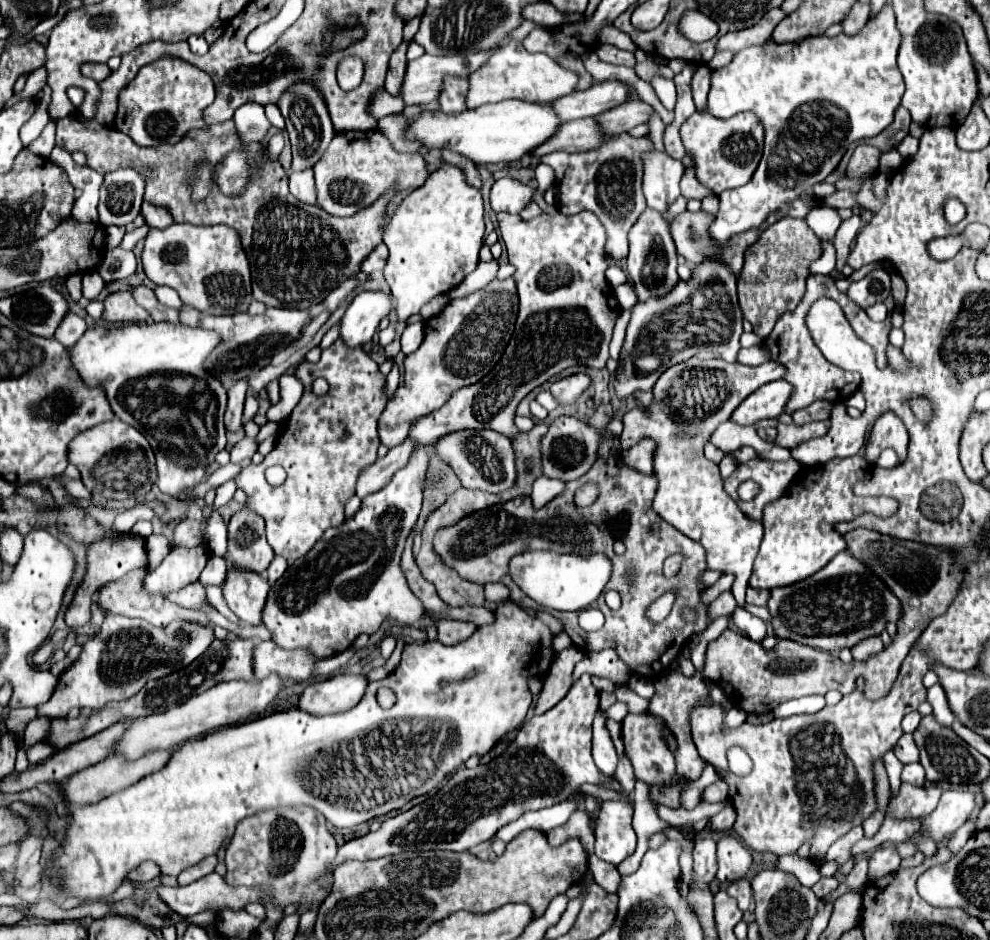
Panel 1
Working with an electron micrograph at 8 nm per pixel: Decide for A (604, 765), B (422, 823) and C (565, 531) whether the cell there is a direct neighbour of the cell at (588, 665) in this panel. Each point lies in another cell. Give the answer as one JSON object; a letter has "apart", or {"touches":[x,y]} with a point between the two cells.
{"A":"apart","B":{"touches":[580,676]},"C":{"touches":[615,654]}}

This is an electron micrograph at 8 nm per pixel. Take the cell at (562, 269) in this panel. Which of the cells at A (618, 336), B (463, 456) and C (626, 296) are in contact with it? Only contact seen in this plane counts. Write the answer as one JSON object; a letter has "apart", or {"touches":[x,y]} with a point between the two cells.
{"A":{"touches":[612,333]},"B":{"touches":[472,430]},"C":{"touches":[616,299]}}

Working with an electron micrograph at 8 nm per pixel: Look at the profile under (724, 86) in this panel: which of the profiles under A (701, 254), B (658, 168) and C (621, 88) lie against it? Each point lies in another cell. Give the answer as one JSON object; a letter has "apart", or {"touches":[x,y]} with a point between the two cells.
{"A":{"touches":[740,232]},"B":"apart","C":"apart"}

